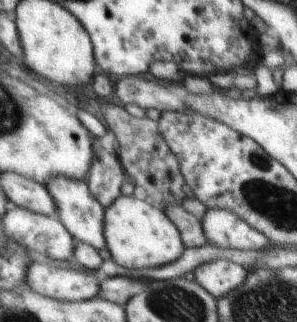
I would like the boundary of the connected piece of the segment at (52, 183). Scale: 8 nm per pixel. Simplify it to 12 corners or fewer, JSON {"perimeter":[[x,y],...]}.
{"perimeter":[[88,181],[43,185],[55,217],[78,242],[106,247],[104,208]]}

